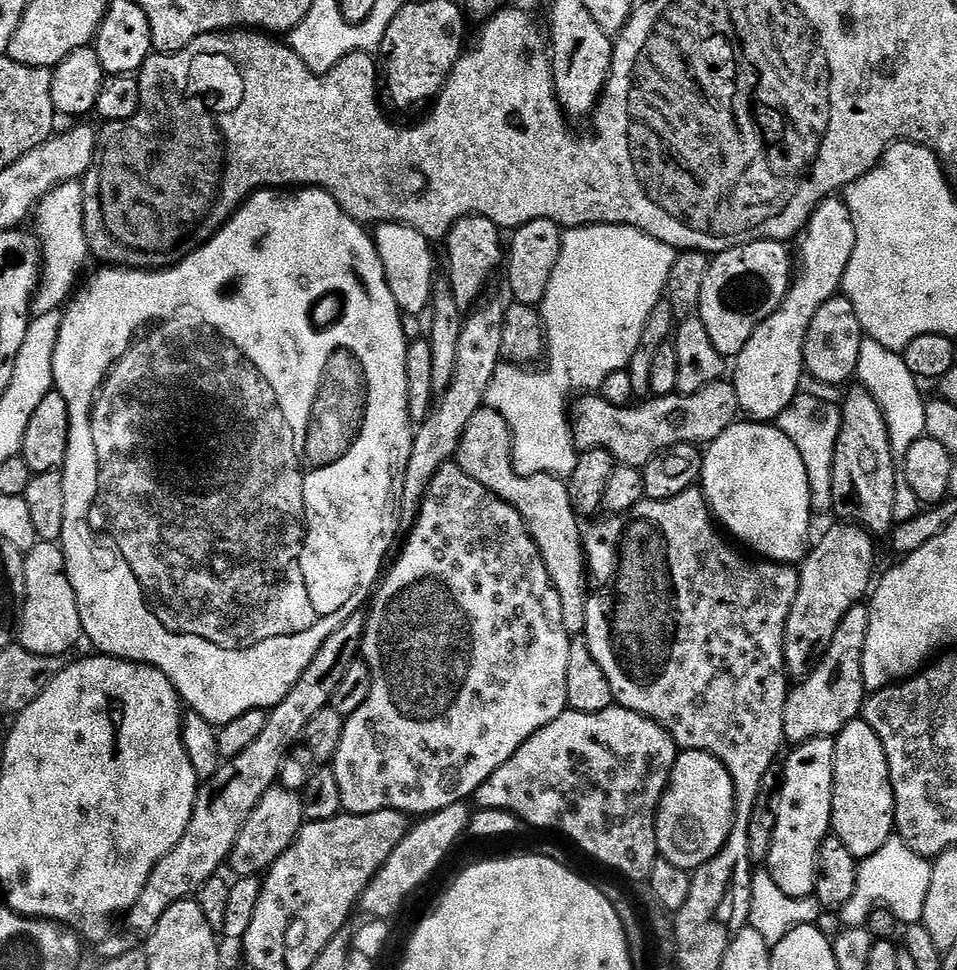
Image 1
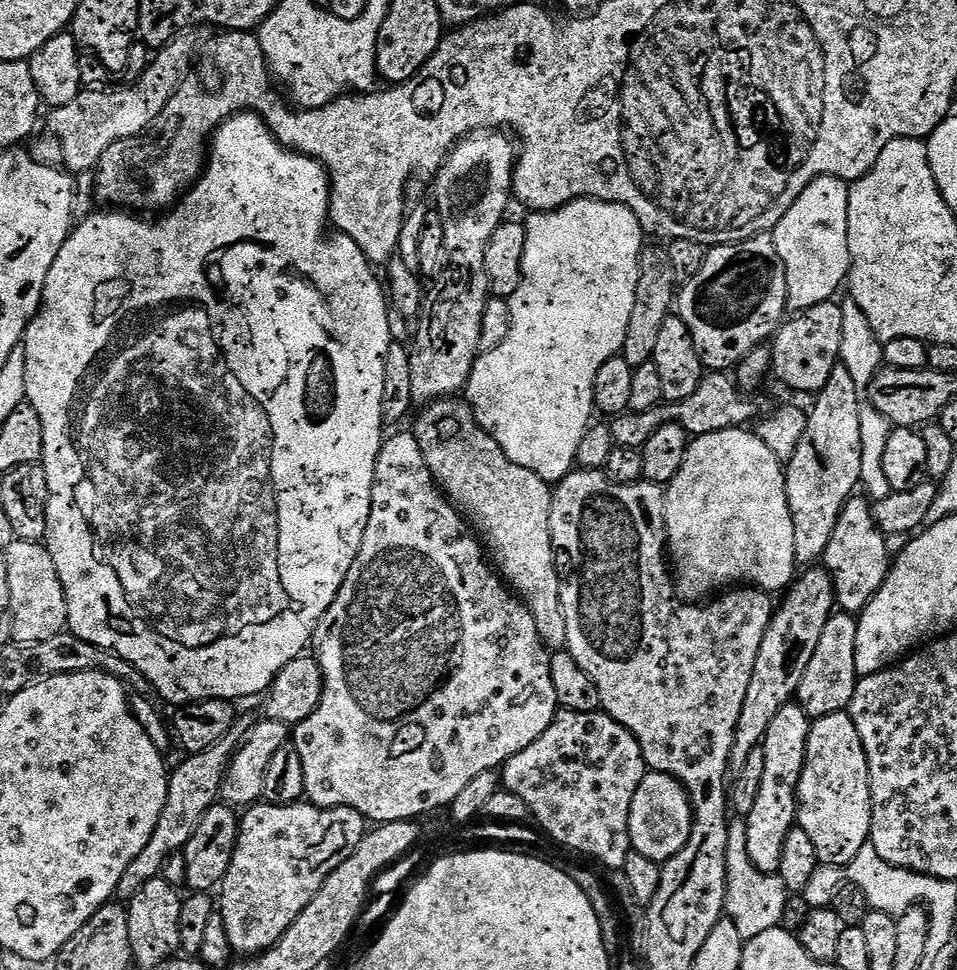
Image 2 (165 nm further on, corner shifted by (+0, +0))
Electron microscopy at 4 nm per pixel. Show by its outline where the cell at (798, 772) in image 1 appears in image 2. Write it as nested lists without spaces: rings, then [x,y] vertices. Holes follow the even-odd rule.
[[[799,703],[787,704],[774,716],[774,722],[764,735],[762,753],[761,784],[754,810],[746,818],[749,854],[758,870],[779,873],[786,840],[792,828],[798,824],[798,789],[800,776],[808,758],[808,735],[812,730],[812,720]]]

